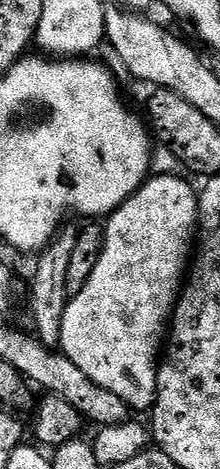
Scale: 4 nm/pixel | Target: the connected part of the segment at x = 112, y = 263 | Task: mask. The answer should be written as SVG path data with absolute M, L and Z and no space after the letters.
M174 173L156 174L154 177L148 178L147 182L139 190L132 193L117 210L111 212L105 223L105 241L103 242L101 261L97 261L97 269L93 269L93 277L89 277L85 289L81 289L81 293L70 296L65 309L65 317L61 321L61 341L59 342L59 347L62 354L67 355L69 361L73 361L73 365L77 365L77 369L81 369L81 373L85 373L85 377L97 381L97 385L101 385L101 389L109 389L110 392L117 393L117 397L121 397L121 401L125 401L127 406L136 412L150 412L155 405L157 373L159 372L161 352L165 347L165 336L169 331L169 324L175 310L175 304L179 302L181 288L189 271L189 260L193 255L193 244L197 239L199 197L196 188L191 188L185 180L178 179L179 177L178 174Z

